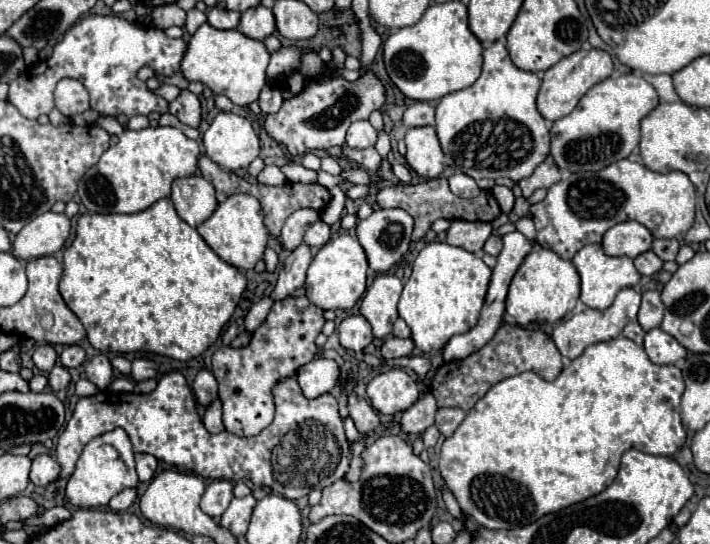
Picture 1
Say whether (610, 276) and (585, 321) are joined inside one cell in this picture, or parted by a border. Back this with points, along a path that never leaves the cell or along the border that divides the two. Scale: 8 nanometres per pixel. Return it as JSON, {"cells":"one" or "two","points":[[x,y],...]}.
{"cells":"two","points":[[583,307],[600,310],[607,309],[607,307],[614,303],[619,291],[637,287]]}

